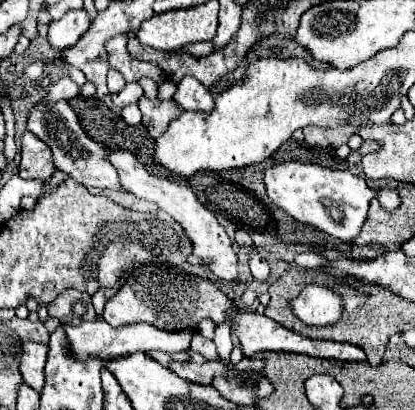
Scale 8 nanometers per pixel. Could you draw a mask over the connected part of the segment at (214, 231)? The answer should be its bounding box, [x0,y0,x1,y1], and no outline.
[110,150,239,281]

